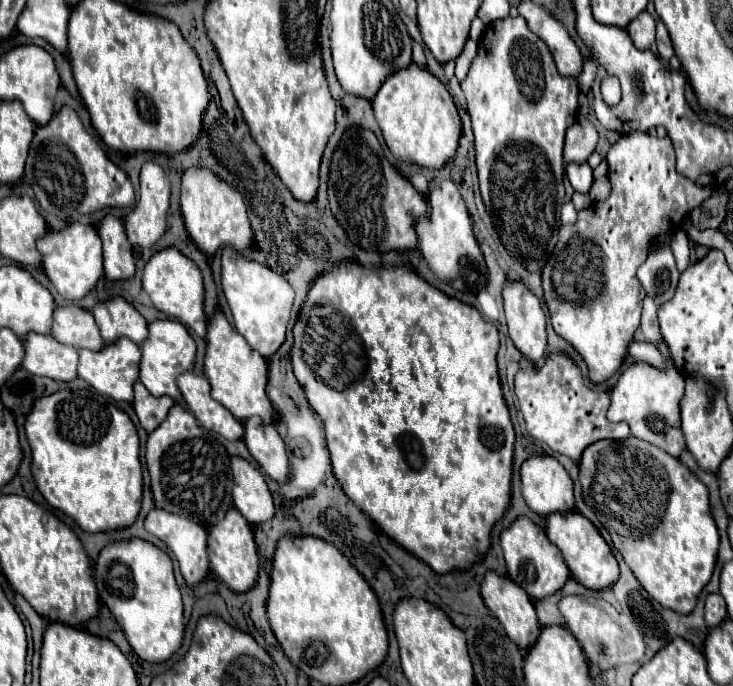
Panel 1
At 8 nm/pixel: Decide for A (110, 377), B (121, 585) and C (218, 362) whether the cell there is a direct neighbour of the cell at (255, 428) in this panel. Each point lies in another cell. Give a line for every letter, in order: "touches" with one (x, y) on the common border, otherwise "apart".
A: apart
B: apart
C: touches (260, 420)

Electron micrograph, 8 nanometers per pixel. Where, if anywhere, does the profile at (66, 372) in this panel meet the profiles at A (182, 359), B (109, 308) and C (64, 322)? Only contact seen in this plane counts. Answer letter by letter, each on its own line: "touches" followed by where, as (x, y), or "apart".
A: apart
B: apart
C: touches (63, 342)

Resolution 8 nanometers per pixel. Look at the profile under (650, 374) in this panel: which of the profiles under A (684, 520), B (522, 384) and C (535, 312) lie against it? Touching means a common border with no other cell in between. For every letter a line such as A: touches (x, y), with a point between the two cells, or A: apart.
A: touches (656, 446)
B: touches (616, 421)
C: apart

